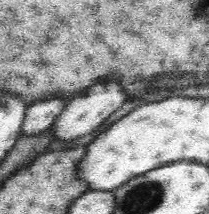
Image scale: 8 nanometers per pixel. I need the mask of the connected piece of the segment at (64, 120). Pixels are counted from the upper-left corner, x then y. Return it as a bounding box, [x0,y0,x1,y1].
[51,83,123,142]

